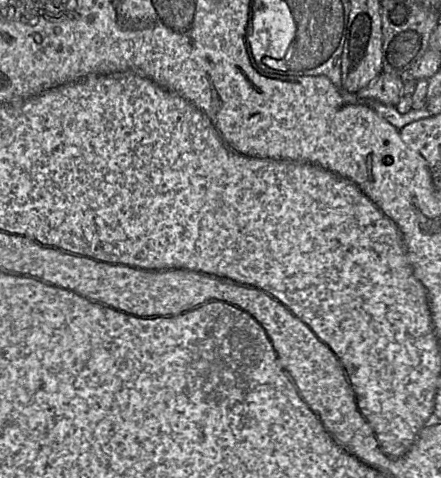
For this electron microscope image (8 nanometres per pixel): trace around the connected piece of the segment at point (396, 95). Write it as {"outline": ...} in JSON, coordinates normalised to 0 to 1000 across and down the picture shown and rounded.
{"outline":[[[866,153],[830,182],[810,190],[823,209],[853,209],[875,220],[898,222],[916,184],[916,165],[900,155]]]}

